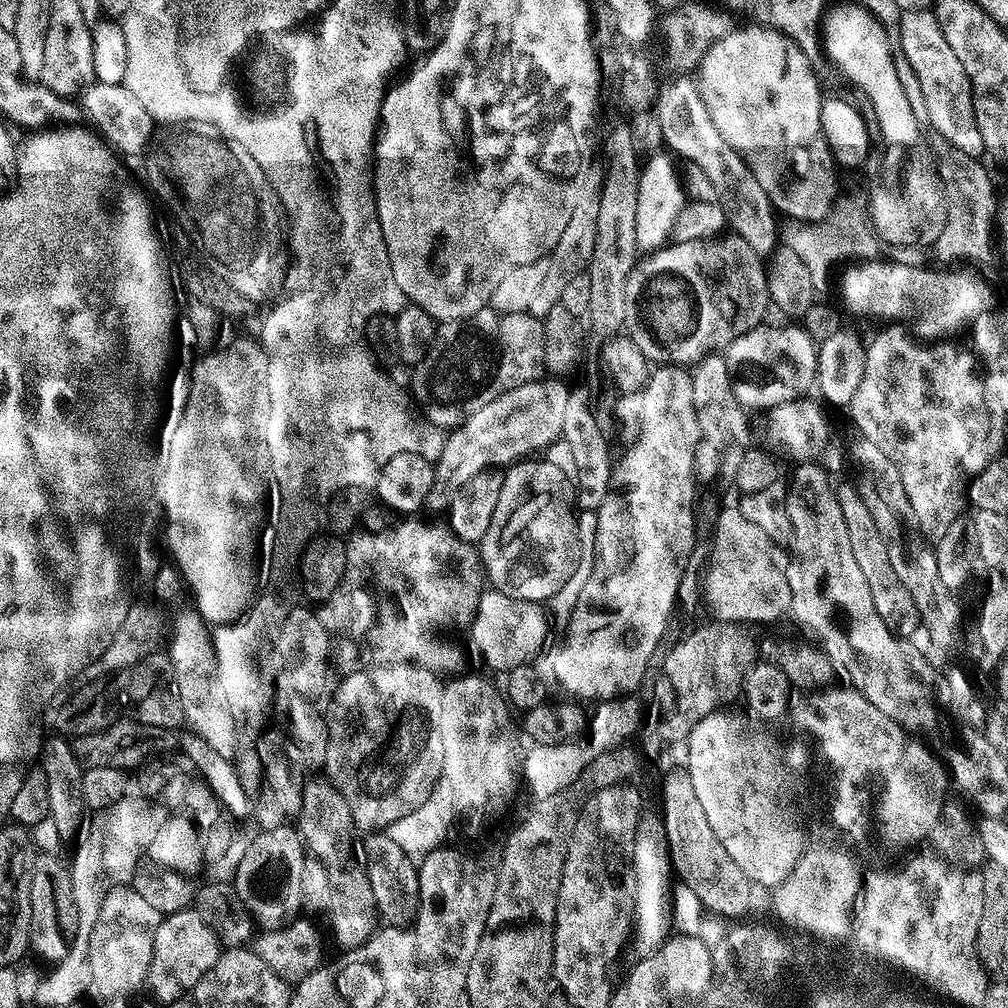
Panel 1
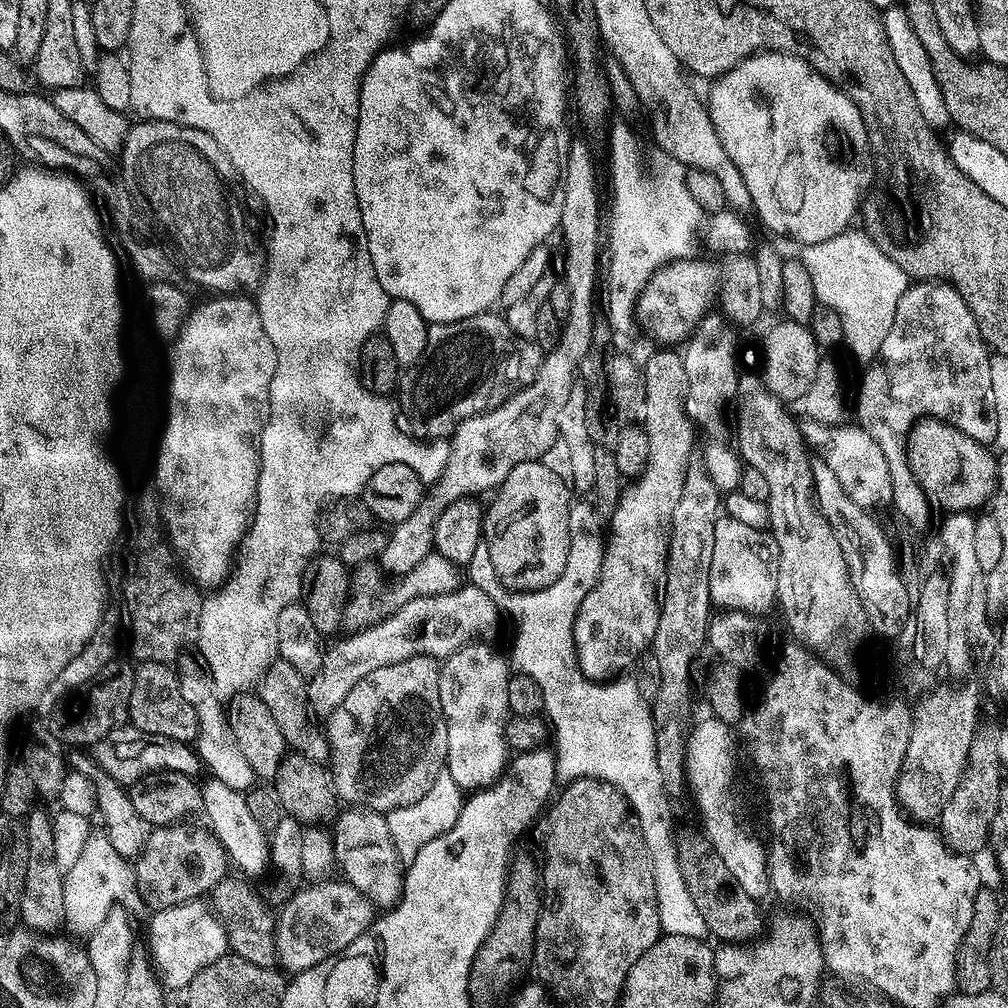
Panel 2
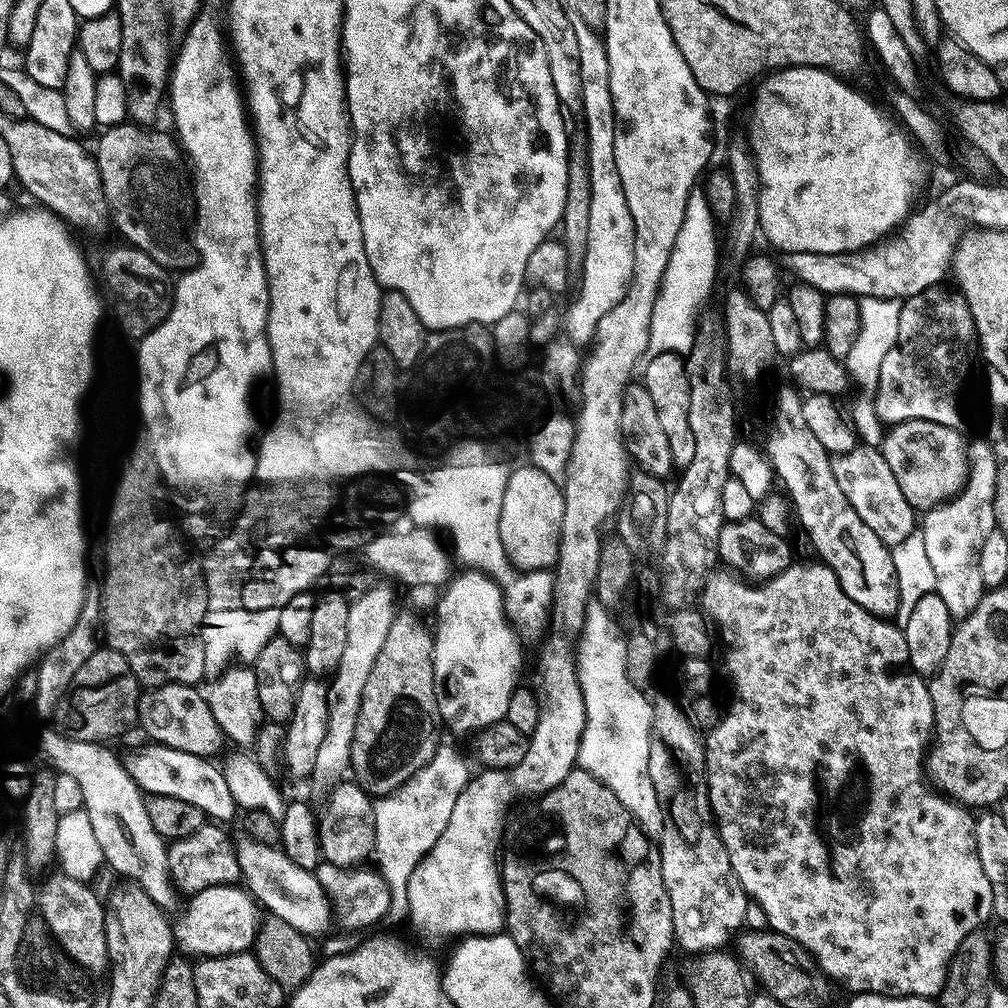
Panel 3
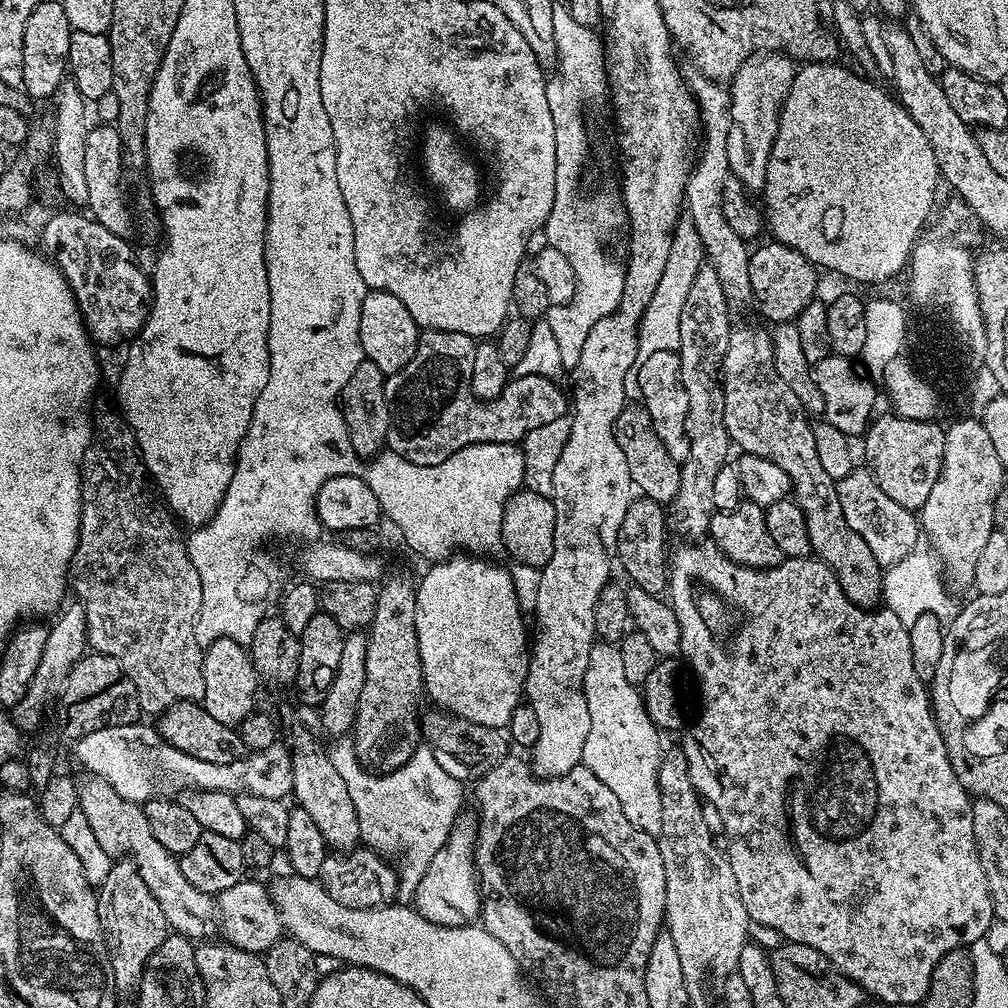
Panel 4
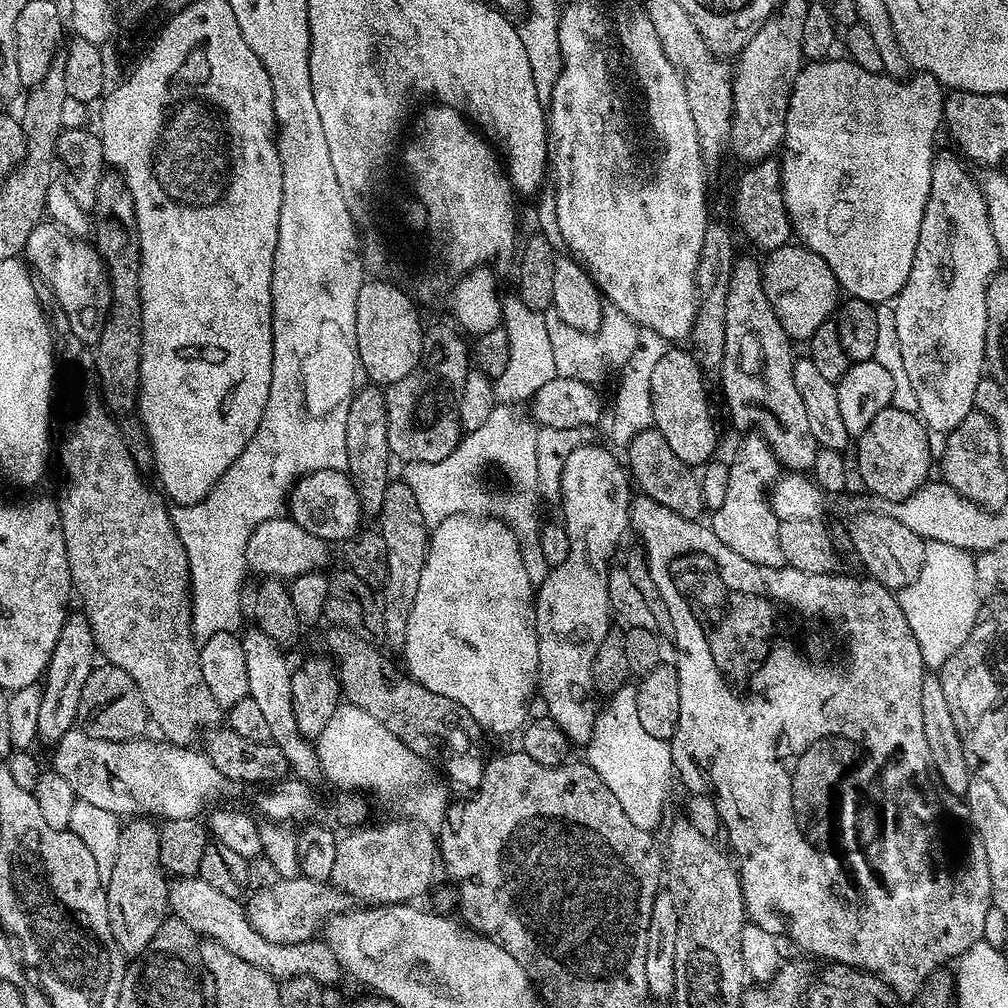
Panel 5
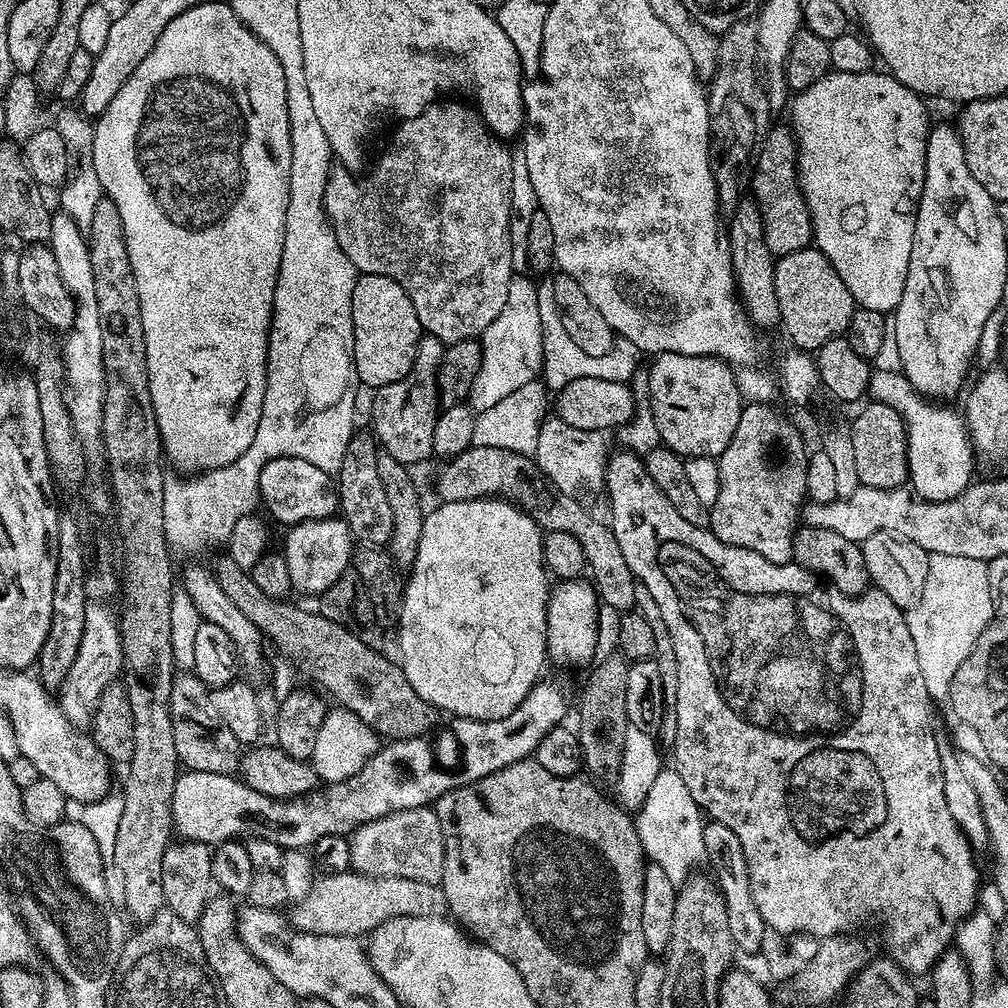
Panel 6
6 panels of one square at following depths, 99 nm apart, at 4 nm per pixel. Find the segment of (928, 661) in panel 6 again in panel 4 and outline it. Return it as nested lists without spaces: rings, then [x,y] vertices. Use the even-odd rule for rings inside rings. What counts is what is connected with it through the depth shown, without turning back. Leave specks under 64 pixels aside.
[[[927,539],[917,540],[914,550],[893,564],[882,576],[882,600],[890,611],[898,614],[903,624],[910,625],[916,618],[929,612],[941,618],[951,618],[958,611],[958,604],[952,601],[953,593],[944,581],[941,560]]]

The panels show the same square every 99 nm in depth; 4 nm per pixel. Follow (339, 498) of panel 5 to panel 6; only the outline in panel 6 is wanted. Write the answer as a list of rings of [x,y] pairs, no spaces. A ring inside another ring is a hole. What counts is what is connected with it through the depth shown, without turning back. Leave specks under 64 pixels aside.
[[[302,458],[272,459],[259,475],[260,499],[283,526],[308,520],[331,519],[339,509],[339,489],[333,477]]]

